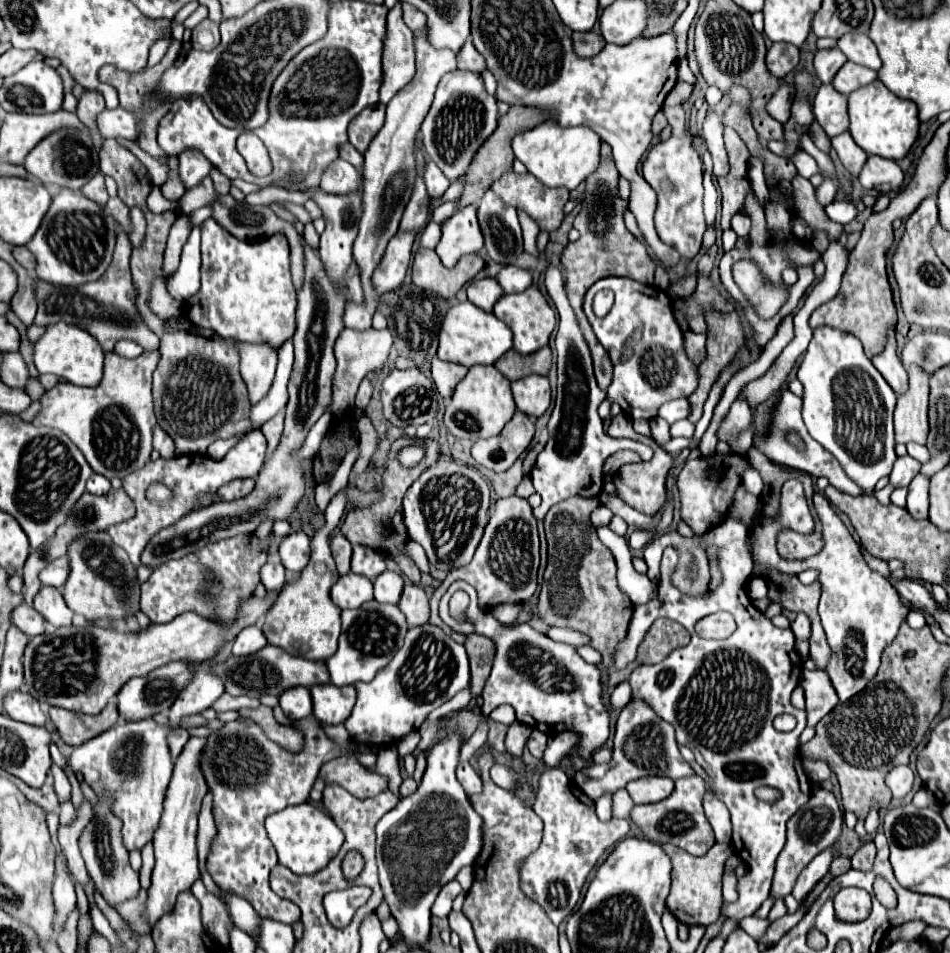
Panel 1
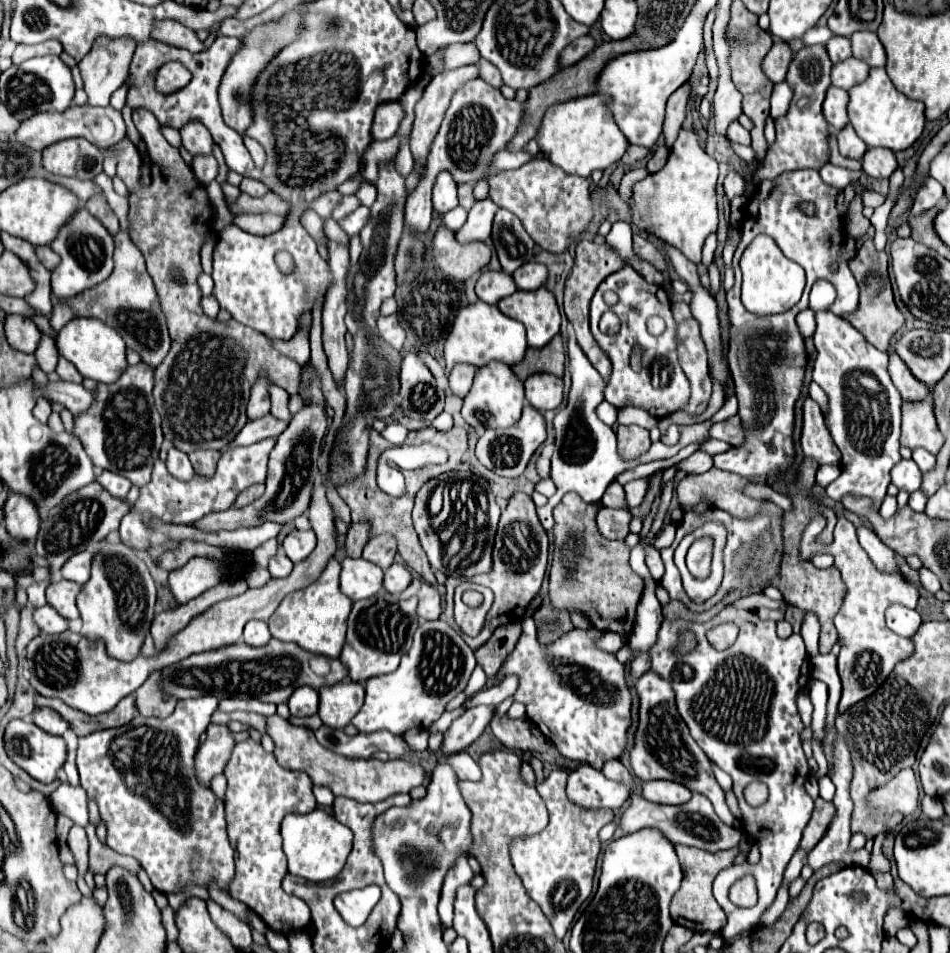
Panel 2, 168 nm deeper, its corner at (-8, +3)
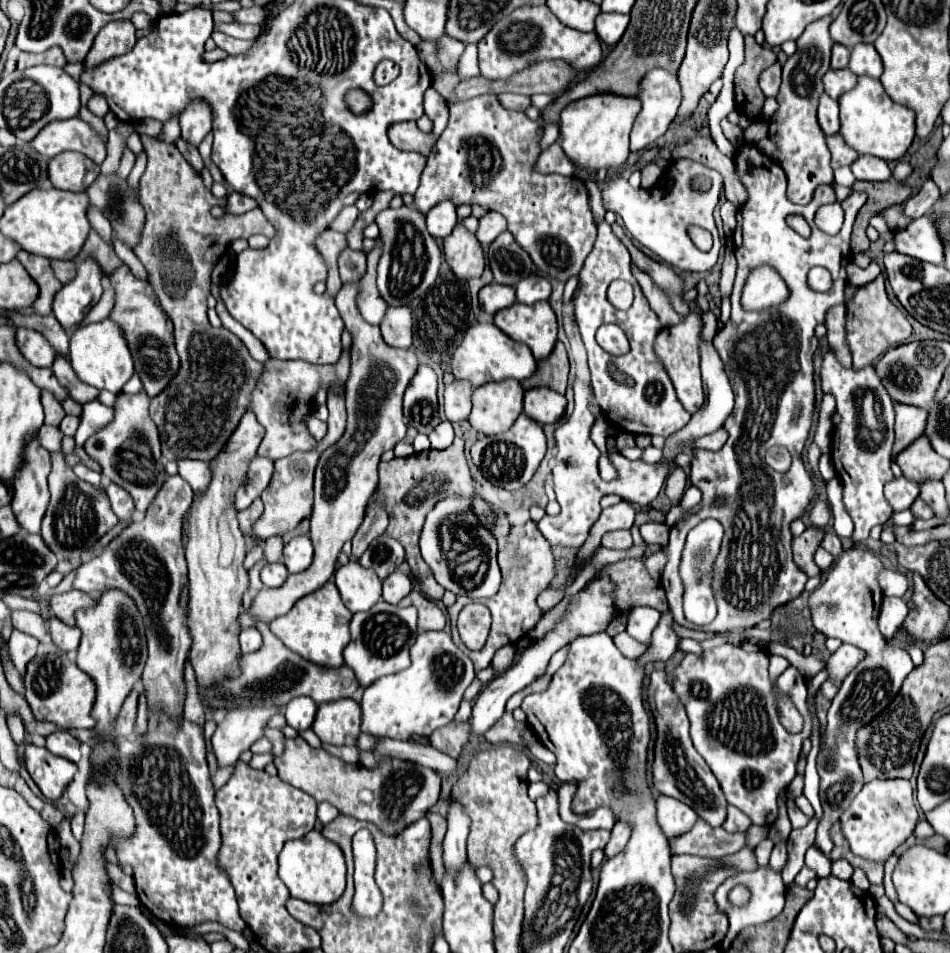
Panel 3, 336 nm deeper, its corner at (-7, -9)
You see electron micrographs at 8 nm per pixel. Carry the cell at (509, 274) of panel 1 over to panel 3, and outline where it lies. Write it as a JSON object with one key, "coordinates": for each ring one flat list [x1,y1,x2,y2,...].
{"coordinates":[[530,275,528,279,522,279,516,285,516,297,520,303,526,303,526,305,548,299,550,291,552,291,550,281,546,277,540,277,540,275]]}

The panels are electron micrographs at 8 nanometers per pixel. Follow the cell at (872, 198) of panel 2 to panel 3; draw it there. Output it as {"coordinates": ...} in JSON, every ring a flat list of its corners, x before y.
{"coordinates":[[894,205,894,207,888,207,882,211,882,217,886,221,886,225,892,229,892,231,902,231,904,227,908,227,908,223,912,223,912,219,908,219,906,215,902,215,902,207,900,205]]}

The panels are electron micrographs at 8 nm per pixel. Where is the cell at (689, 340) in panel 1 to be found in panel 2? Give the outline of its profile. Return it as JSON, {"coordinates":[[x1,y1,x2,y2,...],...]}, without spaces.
{"coordinates":[[687,319,677,325,677,355,683,373,691,383,691,399,683,411,699,415,707,407,713,383,709,379,705,345,701,343,695,319]]}

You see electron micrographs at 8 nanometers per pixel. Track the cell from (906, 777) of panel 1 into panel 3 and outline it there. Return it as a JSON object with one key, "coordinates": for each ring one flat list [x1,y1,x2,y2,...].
{"coordinates":[[876,779,866,783,850,807,840,817,842,831,850,843,852,853,872,859,886,861,892,851,904,843,918,823,918,811,912,797,912,785,906,779]]}

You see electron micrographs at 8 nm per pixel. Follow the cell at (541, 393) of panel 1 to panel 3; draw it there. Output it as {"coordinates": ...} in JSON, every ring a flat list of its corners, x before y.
{"coordinates":[[548,387,530,389,524,395,524,413,530,419,538,421,540,425,560,421,564,409,566,409,566,397]]}

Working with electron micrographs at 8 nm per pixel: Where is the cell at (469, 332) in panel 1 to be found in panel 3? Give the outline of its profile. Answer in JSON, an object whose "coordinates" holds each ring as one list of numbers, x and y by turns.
{"coordinates":[[476,323,466,333,462,343,452,355,452,375,456,379,468,379,474,387,480,387,488,381,502,381,502,379,526,379,536,371,536,359,532,351,514,339,508,339,494,323]]}

